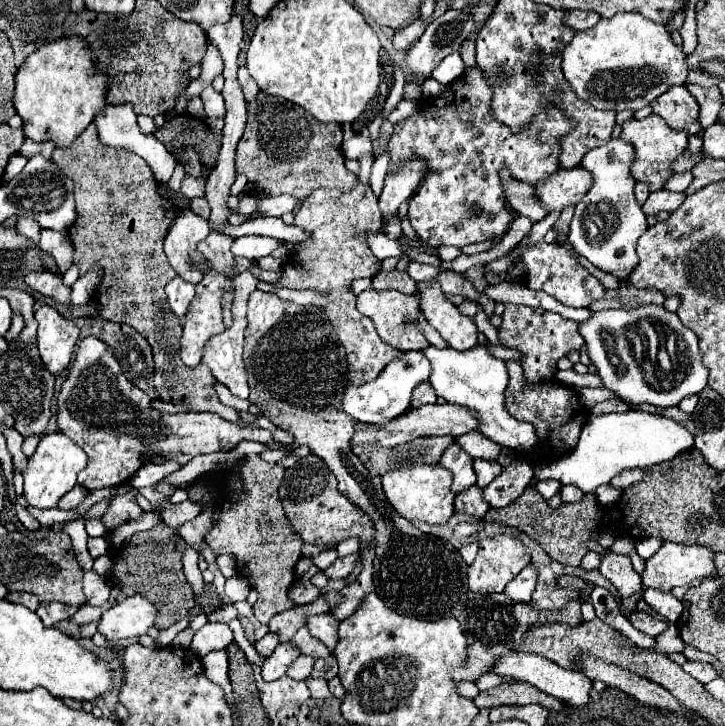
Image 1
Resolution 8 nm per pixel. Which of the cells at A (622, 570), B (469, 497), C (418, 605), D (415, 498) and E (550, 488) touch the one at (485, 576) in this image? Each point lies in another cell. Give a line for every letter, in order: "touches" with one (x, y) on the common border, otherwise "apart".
A: apart
B: apart
C: touches (478, 592)
D: apart
E: apart

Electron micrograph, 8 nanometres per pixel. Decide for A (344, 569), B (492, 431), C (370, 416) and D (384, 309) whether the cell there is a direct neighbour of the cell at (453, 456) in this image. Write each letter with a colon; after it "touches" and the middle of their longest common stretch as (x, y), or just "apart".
A: apart
B: apart
C: apart
D: apart

